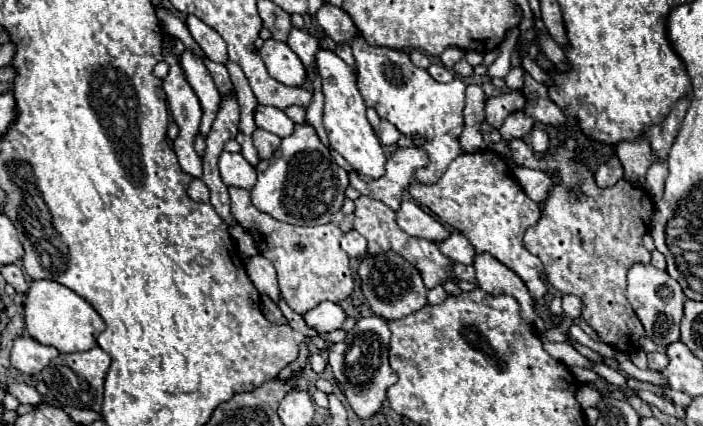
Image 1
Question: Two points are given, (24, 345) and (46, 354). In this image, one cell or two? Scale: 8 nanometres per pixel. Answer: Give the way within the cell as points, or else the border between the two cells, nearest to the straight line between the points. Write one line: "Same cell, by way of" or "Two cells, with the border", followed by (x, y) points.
Same cell, by way of (35, 351)

